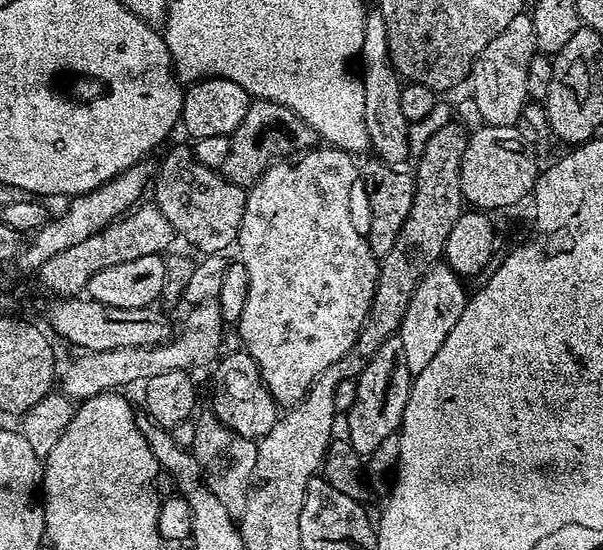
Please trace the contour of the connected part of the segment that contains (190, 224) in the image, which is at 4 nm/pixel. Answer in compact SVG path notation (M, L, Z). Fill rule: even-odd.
M188 145L175 146L164 156L156 176L155 173L153 176L152 194L153 202L169 220L172 231L202 255L222 255L228 251L229 246L234 247L238 243L247 201L246 189L228 180L220 171L197 163L194 151Z

